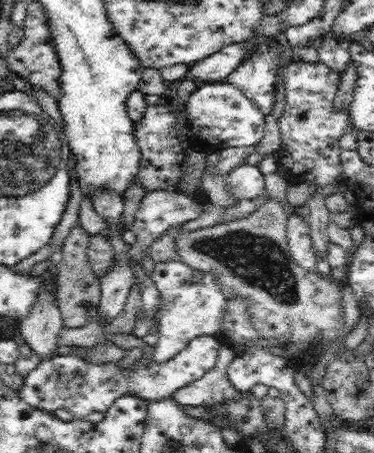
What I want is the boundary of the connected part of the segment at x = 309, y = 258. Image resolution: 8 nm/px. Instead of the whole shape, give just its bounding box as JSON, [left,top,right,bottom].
[286,214,317,272]

